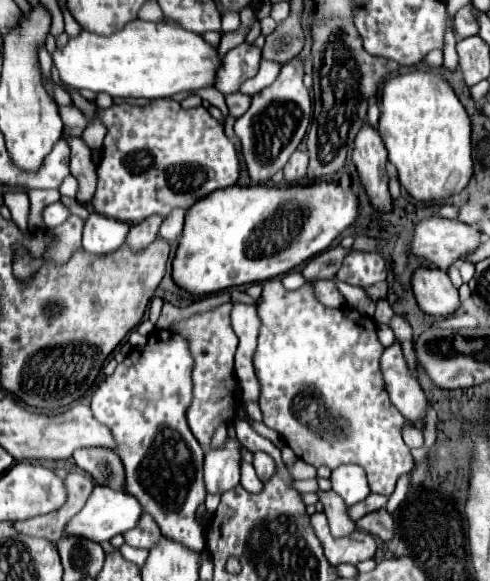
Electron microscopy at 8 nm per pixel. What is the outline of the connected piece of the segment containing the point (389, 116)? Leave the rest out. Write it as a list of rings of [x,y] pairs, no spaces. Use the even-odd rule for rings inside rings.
[[[417,70],[401,74],[385,82],[381,92],[381,118],[377,132],[383,136],[383,144],[389,152],[389,162],[397,168],[401,186],[419,202],[443,200],[459,194],[473,176],[471,160],[471,122],[463,104],[453,94],[451,86],[433,70]]]

